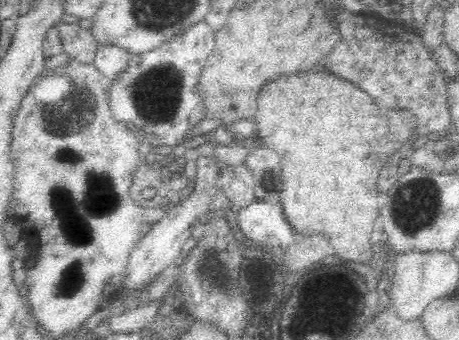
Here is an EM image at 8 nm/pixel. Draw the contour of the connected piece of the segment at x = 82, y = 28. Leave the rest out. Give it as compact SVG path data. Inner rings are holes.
M58 22L64 47L63 56L77 58L79 61L94 61L97 53L97 41L87 23Z

